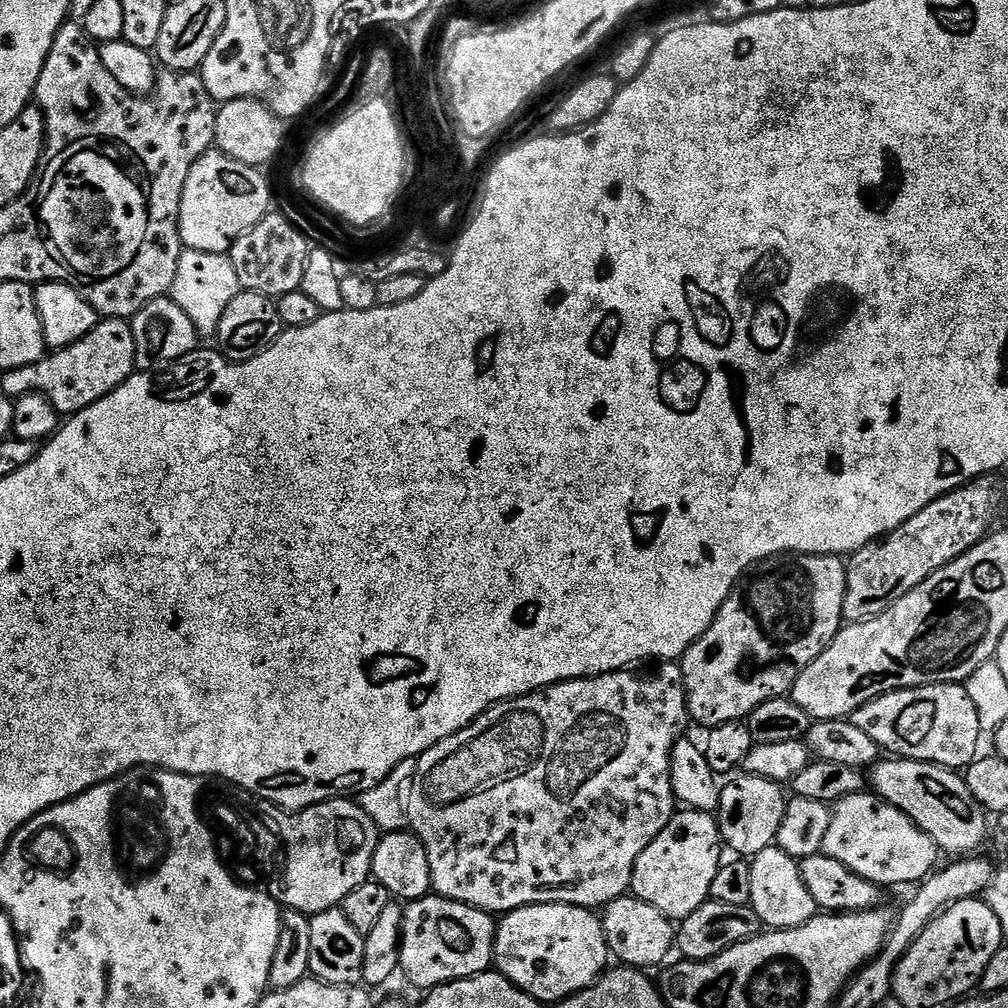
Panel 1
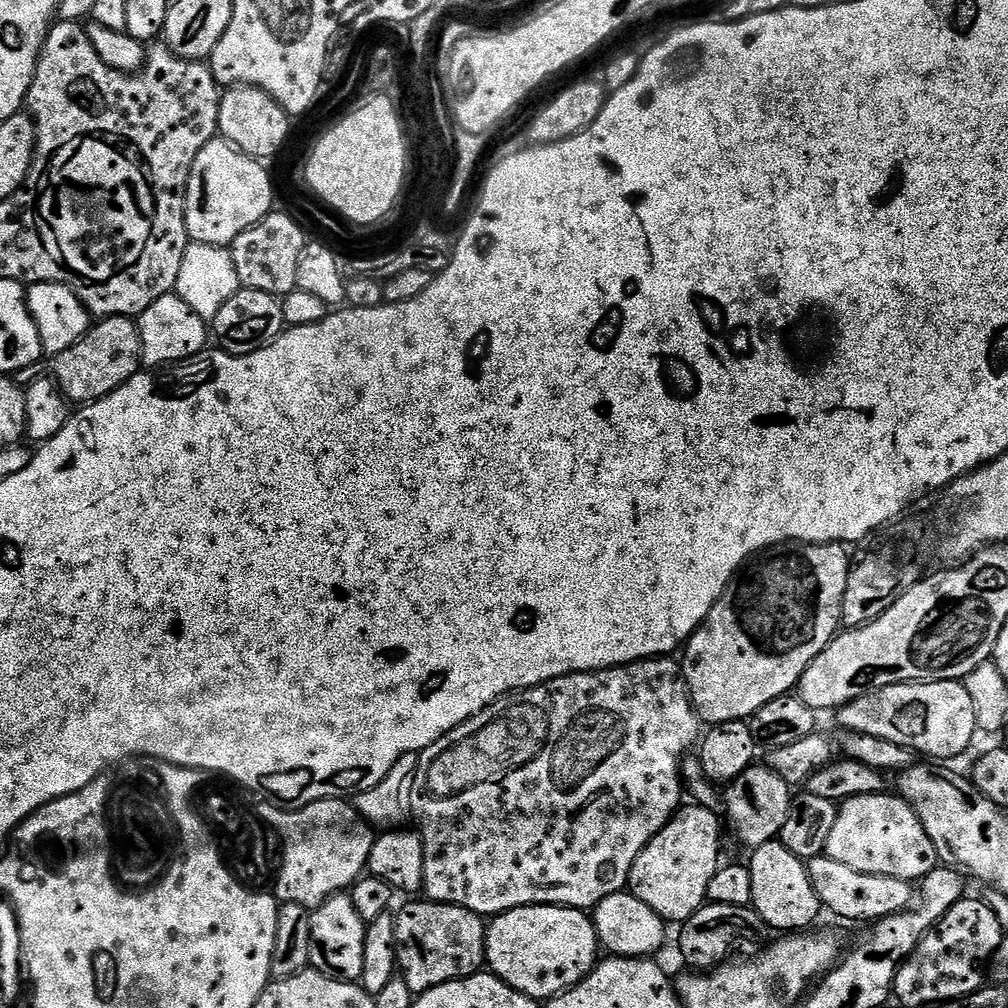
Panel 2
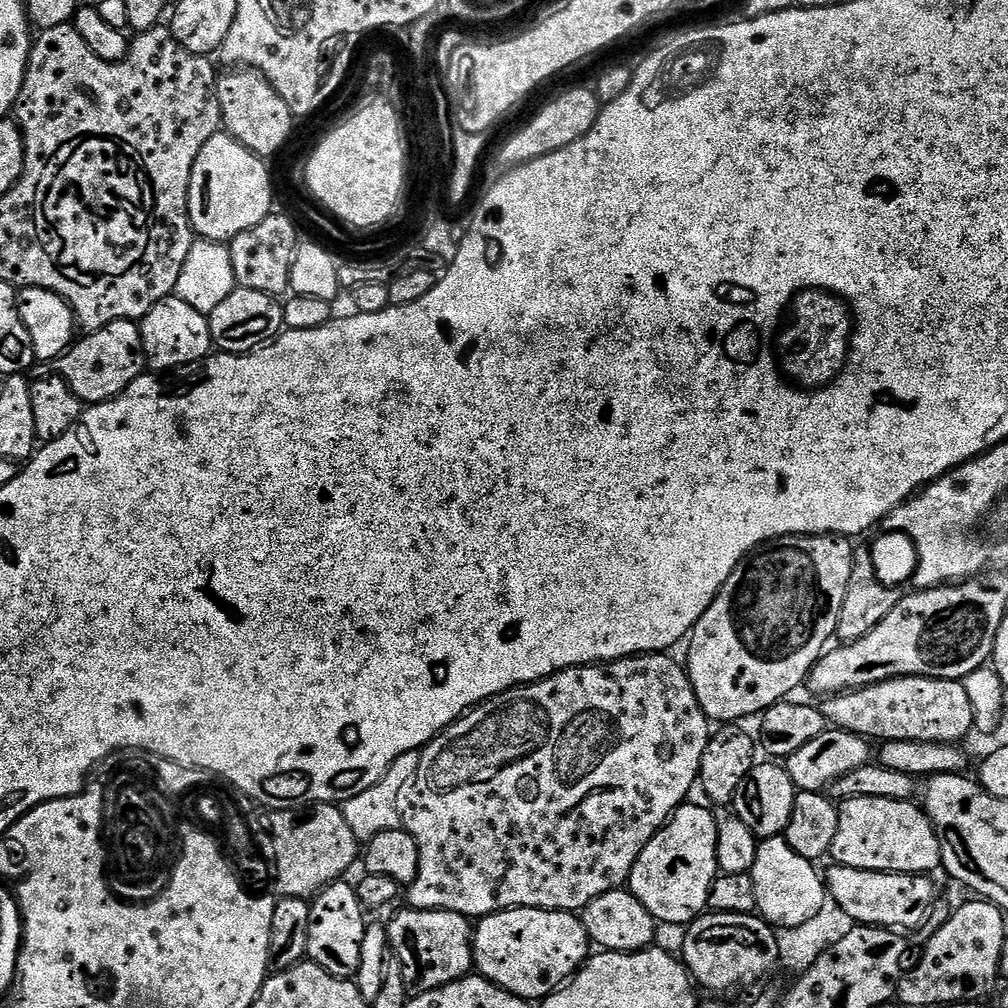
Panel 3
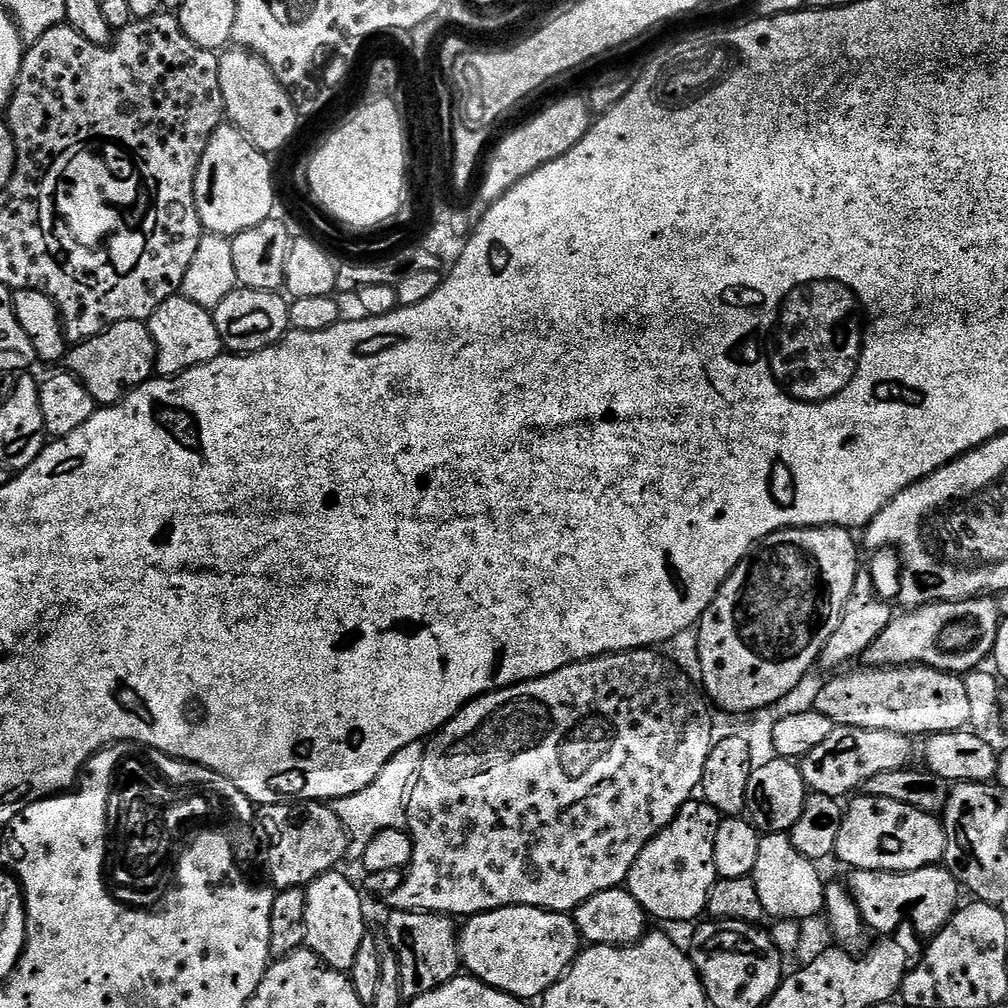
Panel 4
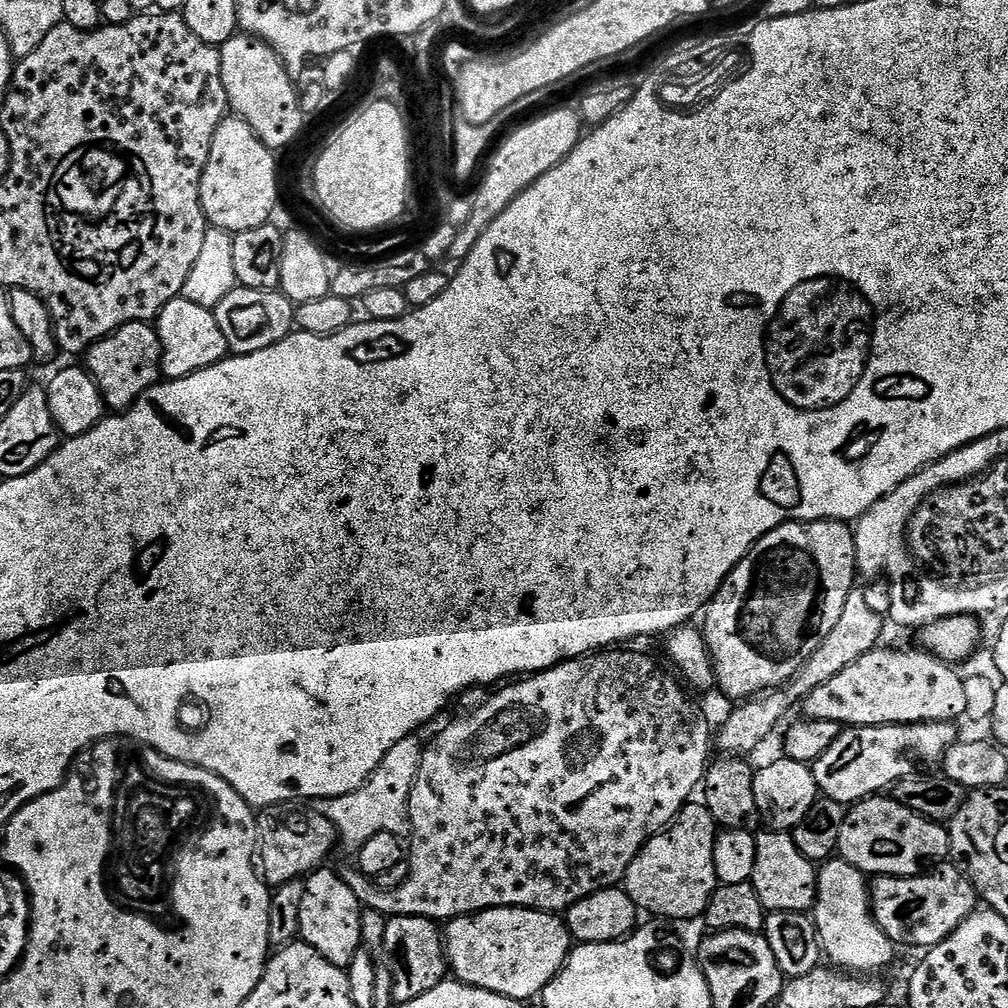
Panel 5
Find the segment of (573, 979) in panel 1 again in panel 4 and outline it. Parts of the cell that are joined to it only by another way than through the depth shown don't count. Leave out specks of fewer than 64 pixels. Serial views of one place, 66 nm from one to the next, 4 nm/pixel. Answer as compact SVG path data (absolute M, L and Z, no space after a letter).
M521 904L516 905L514 908L499 908L493 912L480 912L477 916L467 917L463 921L458 935L460 938L460 962L466 969L467 975L476 977L477 980L481 980L484 984L489 984L491 988L497 988L511 996L518 996L525 1002L531 1002L535 996L536 999L543 997L544 993L549 992L561 980L565 972L567 972L568 967L576 961L577 955L582 948L580 932L576 929L575 919L571 915L562 912L546 912L542 908L531 908L530 906L522 906Z

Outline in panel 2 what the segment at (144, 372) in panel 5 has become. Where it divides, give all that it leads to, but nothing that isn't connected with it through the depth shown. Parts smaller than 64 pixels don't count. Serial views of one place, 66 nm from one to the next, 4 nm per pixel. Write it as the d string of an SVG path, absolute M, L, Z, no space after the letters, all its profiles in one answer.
M131 316L103 317L89 328L77 344L70 346L70 350L62 350L62 354L51 357L50 364L51 379L56 381L61 394L73 405L83 406L100 400L141 371L140 329L137 321Z

